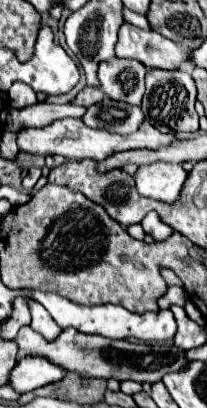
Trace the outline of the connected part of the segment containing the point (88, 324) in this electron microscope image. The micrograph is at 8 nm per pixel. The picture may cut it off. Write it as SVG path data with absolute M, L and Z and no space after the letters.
M33 292L33 298L37 298L37 302L43 304L46 310L51 314L56 322L59 322L61 328L77 328L79 332L85 334L99 334L99 336L107 336L107 338L137 338L137 340L145 340L145 342L163 342L163 340L171 340L175 336L177 330L177 322L171 310L159 310L159 312L145 312L145 314L135 314L125 310L123 306L115 306L115 304L103 304L103 306L79 306L73 304L67 298L61 298L57 294L45 294L45 292Z

